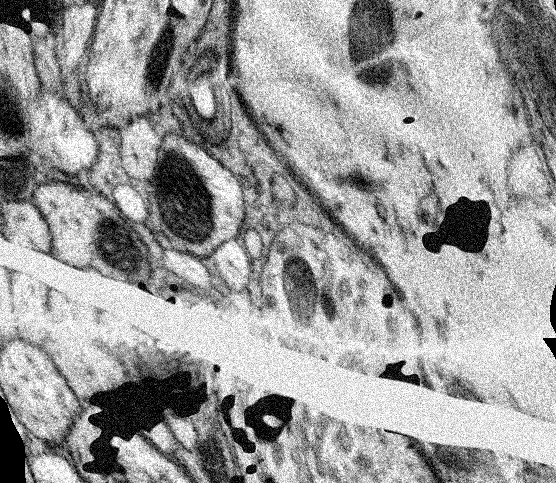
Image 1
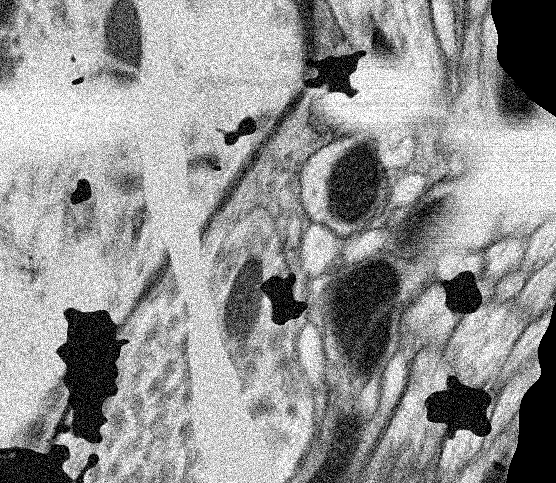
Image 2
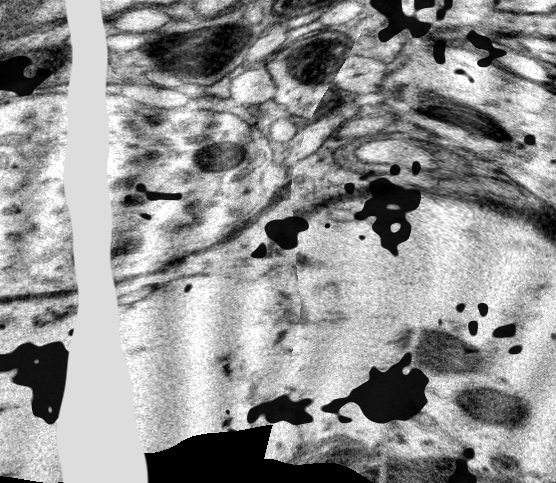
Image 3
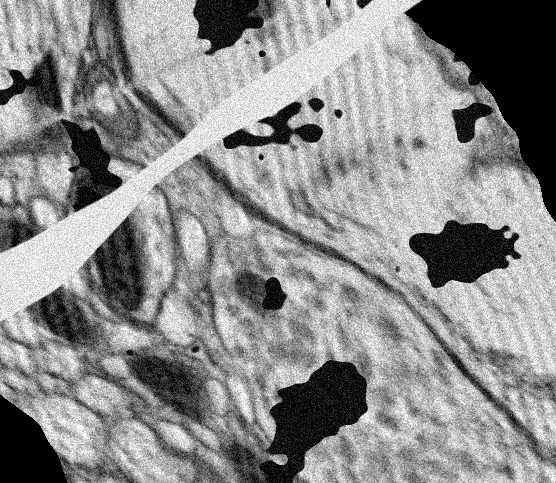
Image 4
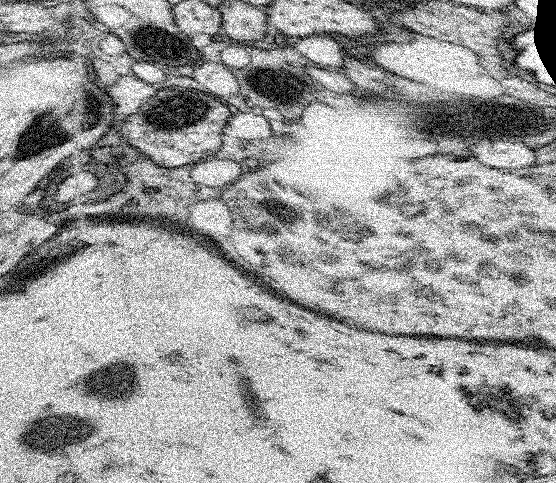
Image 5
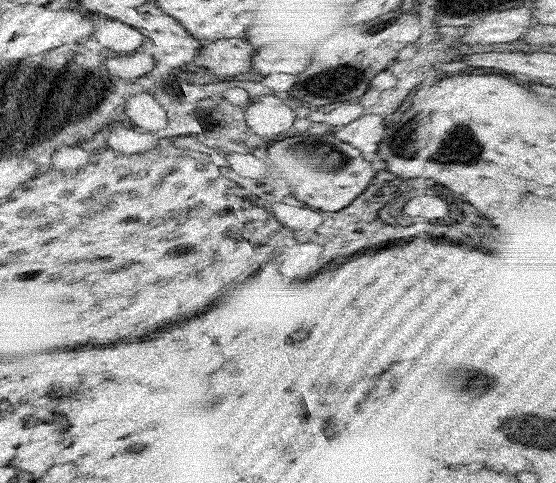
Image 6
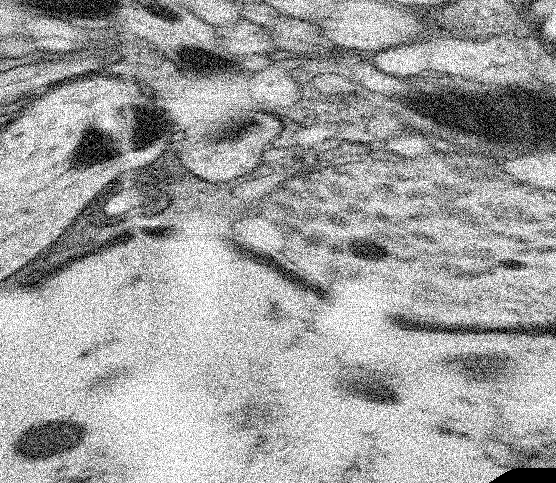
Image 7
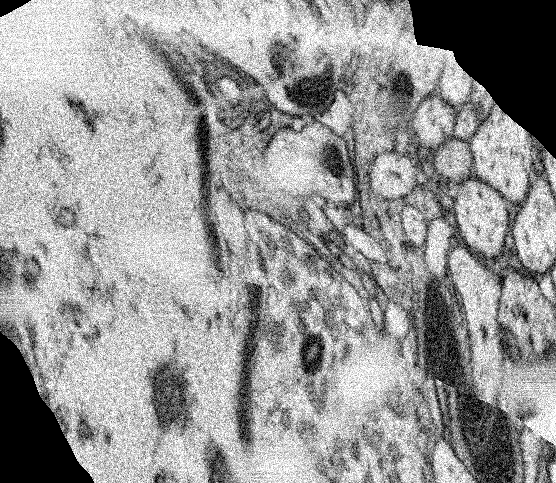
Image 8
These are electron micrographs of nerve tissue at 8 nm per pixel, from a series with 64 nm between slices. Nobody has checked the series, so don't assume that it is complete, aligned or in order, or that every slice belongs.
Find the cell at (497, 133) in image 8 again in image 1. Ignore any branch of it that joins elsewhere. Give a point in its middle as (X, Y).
(39, 398)

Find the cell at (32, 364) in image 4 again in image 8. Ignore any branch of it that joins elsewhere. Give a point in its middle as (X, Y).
(457, 81)

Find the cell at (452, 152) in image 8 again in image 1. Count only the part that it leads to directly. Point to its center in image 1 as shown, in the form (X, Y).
(90, 372)

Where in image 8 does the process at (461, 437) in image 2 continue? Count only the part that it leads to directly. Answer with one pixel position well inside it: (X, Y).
(536, 230)

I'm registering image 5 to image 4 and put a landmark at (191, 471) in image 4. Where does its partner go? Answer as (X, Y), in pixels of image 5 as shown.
(362, 51)

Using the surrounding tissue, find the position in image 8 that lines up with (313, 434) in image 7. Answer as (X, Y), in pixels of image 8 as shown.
(104, 363)

